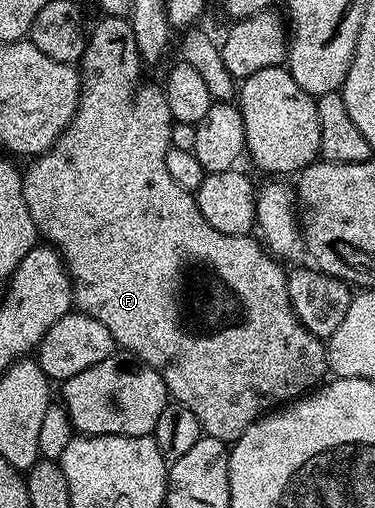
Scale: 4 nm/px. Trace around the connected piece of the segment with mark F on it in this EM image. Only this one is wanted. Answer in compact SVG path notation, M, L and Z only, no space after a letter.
M101 16L99 20L87 34L85 51L78 62L80 98L74 115L51 147L29 160L32 162L29 163L28 170L25 168L22 173L22 195L26 199L26 207L30 207L30 219L34 219L37 234L60 254L68 269L68 275L72 279L72 300L75 308L98 319L98 323L106 323L106 331L110 331L121 350L135 355L151 369L158 371L158 375L162 375L166 383L171 400L177 405L190 407L190 411L198 415L198 423L207 436L225 443L235 443L259 417L317 388L325 380L324 373L329 372L328 350L325 342L306 331L306 327L302 327L302 323L294 315L288 298L288 273L280 266L283 264L255 236L239 237L214 231L214 227L206 223L195 196L174 183L170 171L166 171L166 155L172 148L173 120L163 88L156 84L136 89L136 84L140 81L142 62L131 20L128 17L105 16Z

